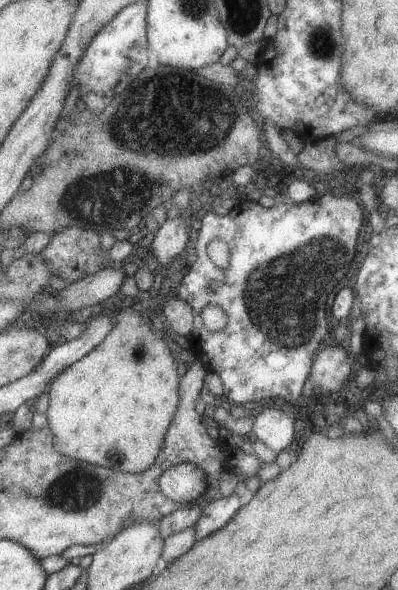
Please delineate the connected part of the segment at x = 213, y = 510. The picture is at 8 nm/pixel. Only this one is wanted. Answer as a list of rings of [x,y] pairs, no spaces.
[[[239,491],[228,497],[221,496],[219,499],[203,504],[200,516],[193,525],[195,541],[201,541],[209,533],[221,529],[235,512],[241,507],[239,502]]]

